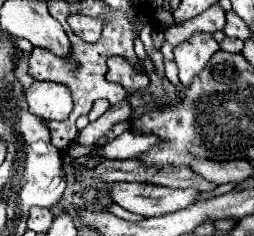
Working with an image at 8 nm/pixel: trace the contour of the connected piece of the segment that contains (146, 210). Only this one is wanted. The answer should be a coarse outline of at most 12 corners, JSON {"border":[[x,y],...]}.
{"border":[[138,182],[112,184],[110,196],[144,218],[196,202],[200,190]]}

